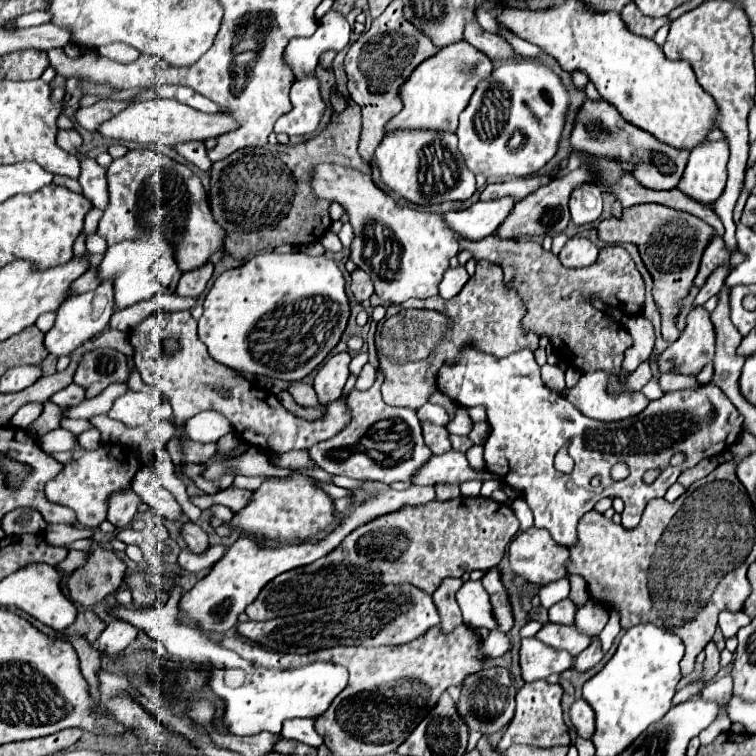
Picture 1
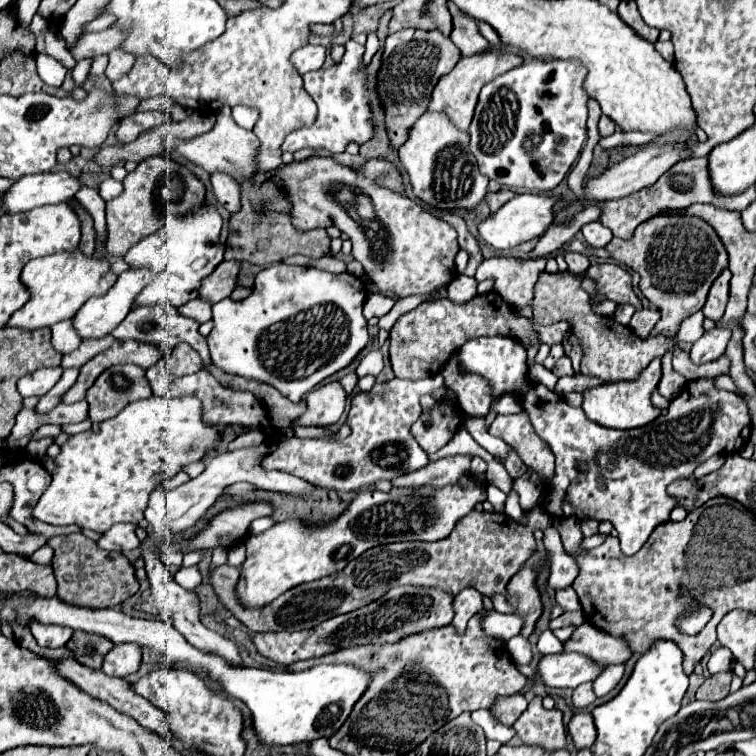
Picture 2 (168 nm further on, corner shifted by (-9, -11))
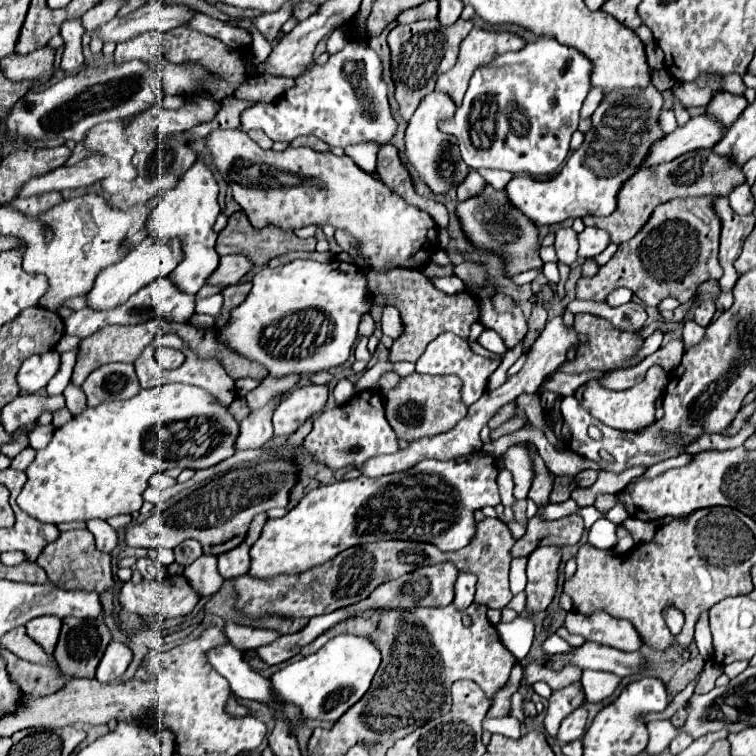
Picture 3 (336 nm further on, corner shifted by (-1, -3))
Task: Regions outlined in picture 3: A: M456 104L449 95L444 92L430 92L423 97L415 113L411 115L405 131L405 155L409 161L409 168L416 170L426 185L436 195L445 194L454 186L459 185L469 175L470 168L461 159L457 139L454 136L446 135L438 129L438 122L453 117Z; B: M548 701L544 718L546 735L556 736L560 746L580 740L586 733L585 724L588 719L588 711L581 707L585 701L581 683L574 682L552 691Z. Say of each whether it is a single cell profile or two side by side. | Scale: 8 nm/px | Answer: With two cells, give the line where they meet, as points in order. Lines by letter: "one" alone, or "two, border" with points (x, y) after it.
A: one
B: two, border (580, 707), (573, 710), (559, 724), (556, 735)

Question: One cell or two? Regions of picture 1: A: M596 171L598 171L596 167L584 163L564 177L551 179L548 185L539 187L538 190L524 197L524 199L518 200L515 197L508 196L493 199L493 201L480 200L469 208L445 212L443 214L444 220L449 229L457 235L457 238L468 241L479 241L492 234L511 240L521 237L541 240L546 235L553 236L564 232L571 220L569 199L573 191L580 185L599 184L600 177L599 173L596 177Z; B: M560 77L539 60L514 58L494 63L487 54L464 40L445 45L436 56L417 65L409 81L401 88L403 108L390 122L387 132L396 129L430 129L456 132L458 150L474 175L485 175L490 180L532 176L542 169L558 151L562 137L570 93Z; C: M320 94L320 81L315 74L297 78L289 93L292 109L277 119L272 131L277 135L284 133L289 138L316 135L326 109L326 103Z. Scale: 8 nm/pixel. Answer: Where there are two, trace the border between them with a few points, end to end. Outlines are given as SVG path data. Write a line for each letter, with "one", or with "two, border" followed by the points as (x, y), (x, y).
A: two, border (519, 200), (507, 217), (496, 233)
B: two, border (496, 64), (472, 91), (466, 106), (458, 115), (455, 131)
C: one

